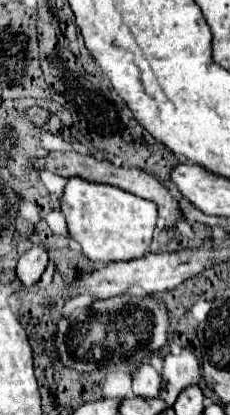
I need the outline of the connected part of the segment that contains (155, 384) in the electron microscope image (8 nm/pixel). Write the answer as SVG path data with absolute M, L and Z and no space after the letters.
M143 364L131 374L133 378L133 394L143 396L143 398L155 398L159 396L159 386L161 386L161 376L151 364Z

